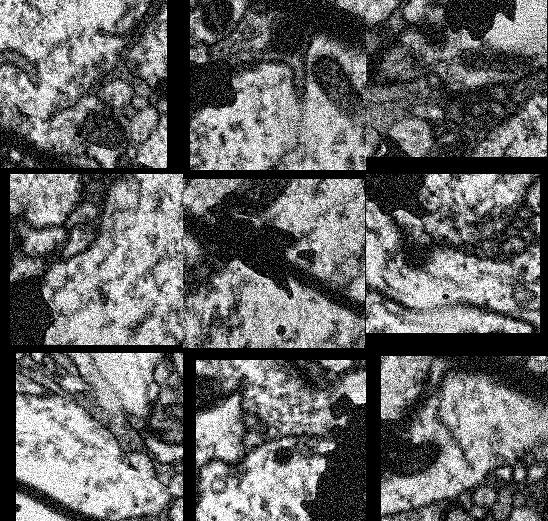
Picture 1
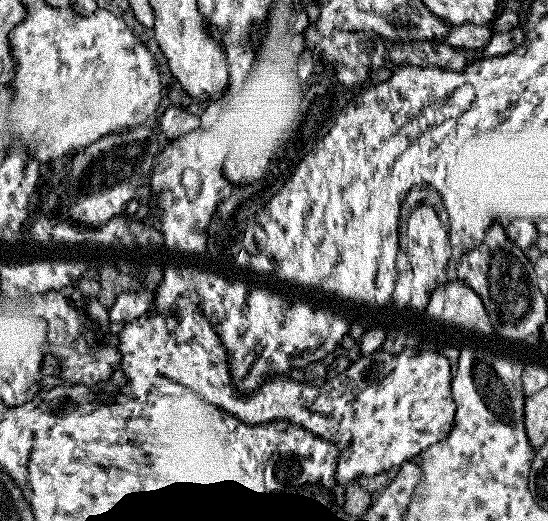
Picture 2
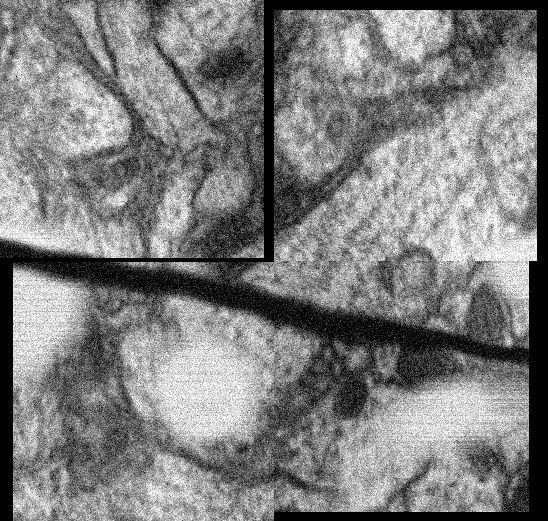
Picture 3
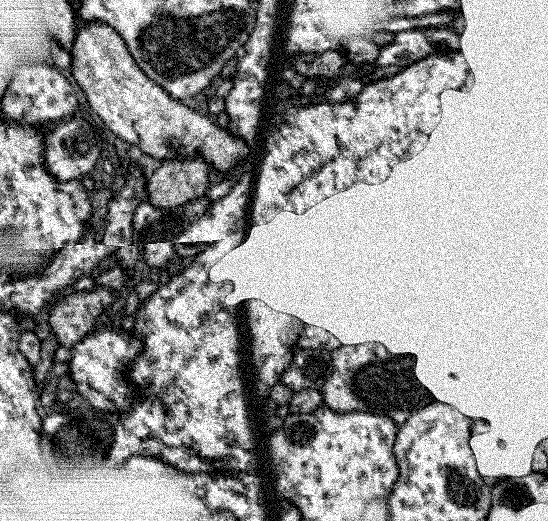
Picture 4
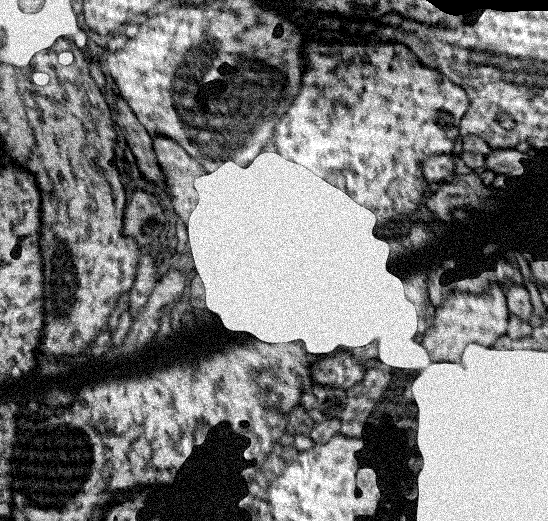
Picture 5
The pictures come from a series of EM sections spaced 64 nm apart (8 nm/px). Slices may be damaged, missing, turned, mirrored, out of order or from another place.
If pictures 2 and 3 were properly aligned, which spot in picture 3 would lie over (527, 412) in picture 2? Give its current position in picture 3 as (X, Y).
(498, 448)

